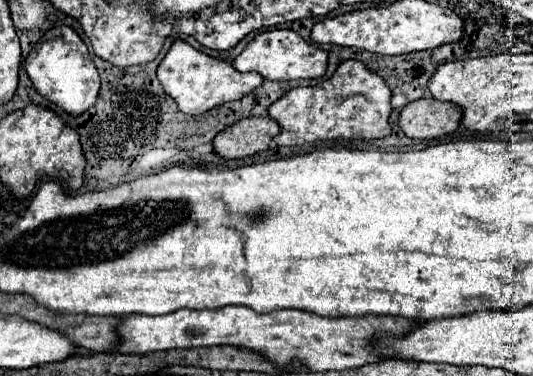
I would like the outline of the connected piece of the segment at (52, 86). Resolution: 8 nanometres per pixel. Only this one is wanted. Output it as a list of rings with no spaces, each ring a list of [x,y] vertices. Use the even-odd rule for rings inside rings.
[[[67,28],[67,34],[61,38],[53,38],[47,42],[39,42],[29,56],[25,58],[25,70],[31,78],[35,90],[49,102],[57,104],[63,112],[71,116],[79,116],[87,112],[99,94],[99,74],[95,64],[89,58],[87,46],[77,36],[77,32]]]

